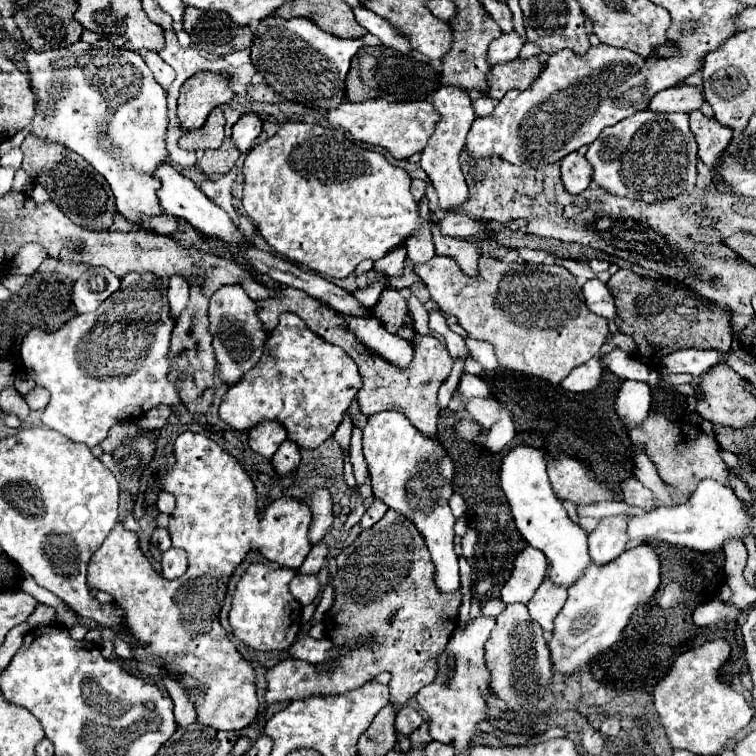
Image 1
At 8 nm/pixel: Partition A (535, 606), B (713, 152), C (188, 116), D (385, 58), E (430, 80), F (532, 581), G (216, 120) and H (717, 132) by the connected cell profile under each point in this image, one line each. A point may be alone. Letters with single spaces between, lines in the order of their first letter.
A
B H
C
D E
F
G

